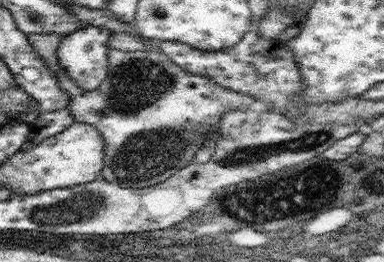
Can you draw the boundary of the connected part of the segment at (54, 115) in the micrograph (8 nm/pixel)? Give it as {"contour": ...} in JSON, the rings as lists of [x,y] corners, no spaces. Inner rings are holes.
{"contour":[[[68,108],[59,111],[40,112],[39,117],[30,124],[27,141],[23,143],[23,149],[32,149],[33,145],[63,131],[69,124],[73,124],[74,117]]]}

